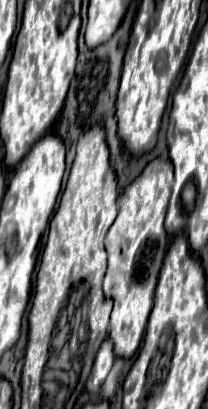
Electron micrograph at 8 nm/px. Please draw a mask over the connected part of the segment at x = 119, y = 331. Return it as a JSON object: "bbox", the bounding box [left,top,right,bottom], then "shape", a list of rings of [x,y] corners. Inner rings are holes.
{"bbox":[104,159,172,359],"shape":[[[154,159],[142,171],[142,175],[124,189],[118,199],[118,217],[106,235],[108,249],[108,273],[104,279],[104,293],[112,299],[114,309],[110,317],[110,339],[114,343],[114,355],[130,359],[144,337],[148,315],[154,305],[154,289],[158,273],[168,251],[168,233],[164,229],[164,217],[168,197],[172,193],[172,163],[166,159]]]}

